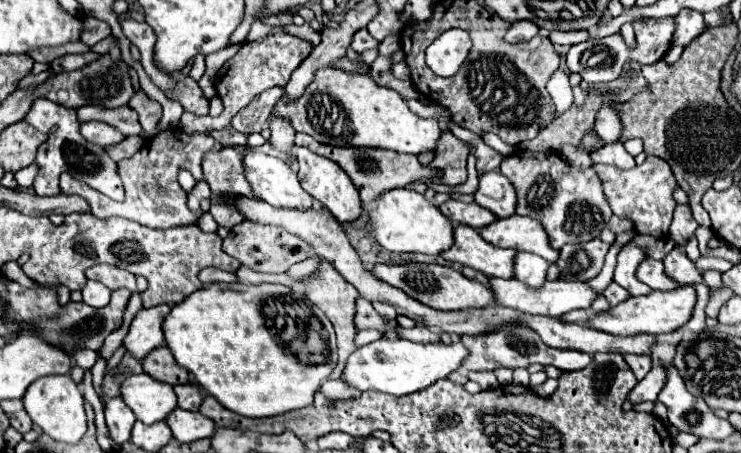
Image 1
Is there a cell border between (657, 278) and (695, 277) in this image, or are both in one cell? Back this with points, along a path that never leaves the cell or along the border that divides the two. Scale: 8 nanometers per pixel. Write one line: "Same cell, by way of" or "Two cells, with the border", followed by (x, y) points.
Two cells, with the border (663, 261), (663, 263), (665, 264), (667, 275), (669, 275), (671, 279), (676, 279), (682, 286)

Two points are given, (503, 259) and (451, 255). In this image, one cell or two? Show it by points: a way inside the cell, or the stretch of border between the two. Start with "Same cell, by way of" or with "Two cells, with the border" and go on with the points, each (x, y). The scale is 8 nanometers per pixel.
Same cell, by way of (477, 253)

